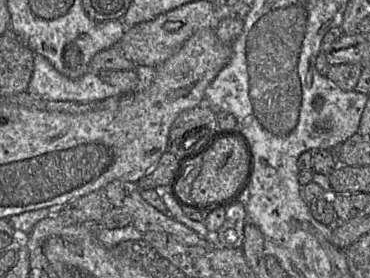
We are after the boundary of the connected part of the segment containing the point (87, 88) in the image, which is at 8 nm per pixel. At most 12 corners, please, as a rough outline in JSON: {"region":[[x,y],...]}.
{"region":[[34,54],[27,92],[90,103],[120,96],[89,71],[70,79]]}

